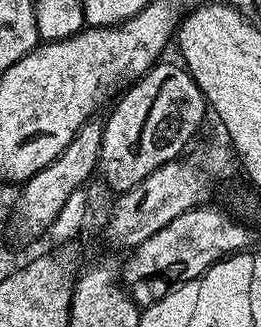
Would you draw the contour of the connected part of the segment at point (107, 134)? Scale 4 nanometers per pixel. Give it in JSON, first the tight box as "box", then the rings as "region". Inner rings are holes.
{"box":[100,62,208,193],"region":[[[158,62],[115,101],[115,108],[105,119],[100,174],[117,193],[132,189],[166,162],[179,159],[188,142],[208,114],[207,100],[181,65]]]}

